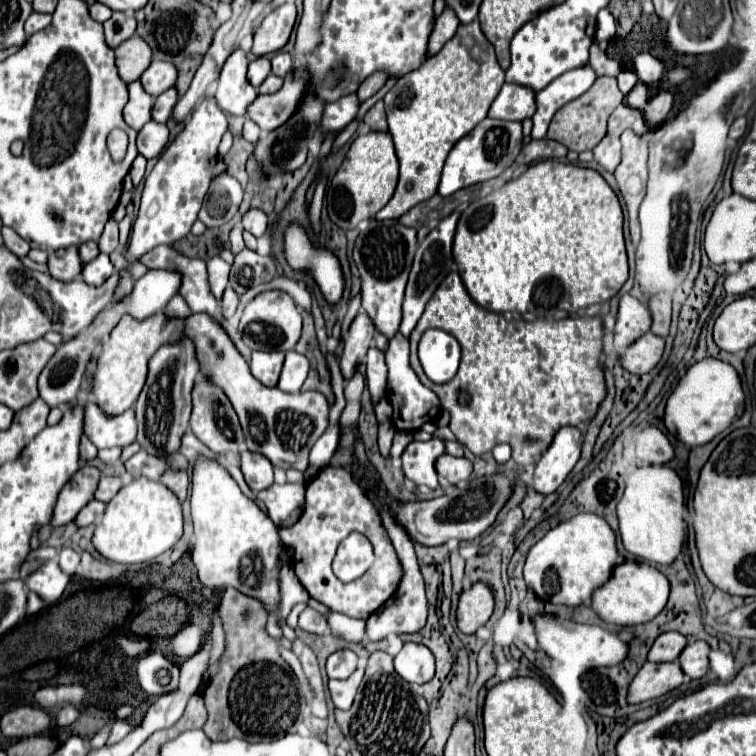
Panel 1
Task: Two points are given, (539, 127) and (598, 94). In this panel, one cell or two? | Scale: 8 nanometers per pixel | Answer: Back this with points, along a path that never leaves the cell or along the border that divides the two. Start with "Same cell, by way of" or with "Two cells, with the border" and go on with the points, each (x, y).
Two cells, with the border (546, 138), (549, 125), (555, 113), (563, 105), (573, 102), (577, 97), (583, 95), (585, 91), (588, 91), (598, 78)

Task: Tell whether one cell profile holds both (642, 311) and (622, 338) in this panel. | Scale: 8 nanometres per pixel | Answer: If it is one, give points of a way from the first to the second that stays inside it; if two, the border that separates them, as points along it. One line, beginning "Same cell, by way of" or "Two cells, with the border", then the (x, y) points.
Same cell, by way of (635, 325)

